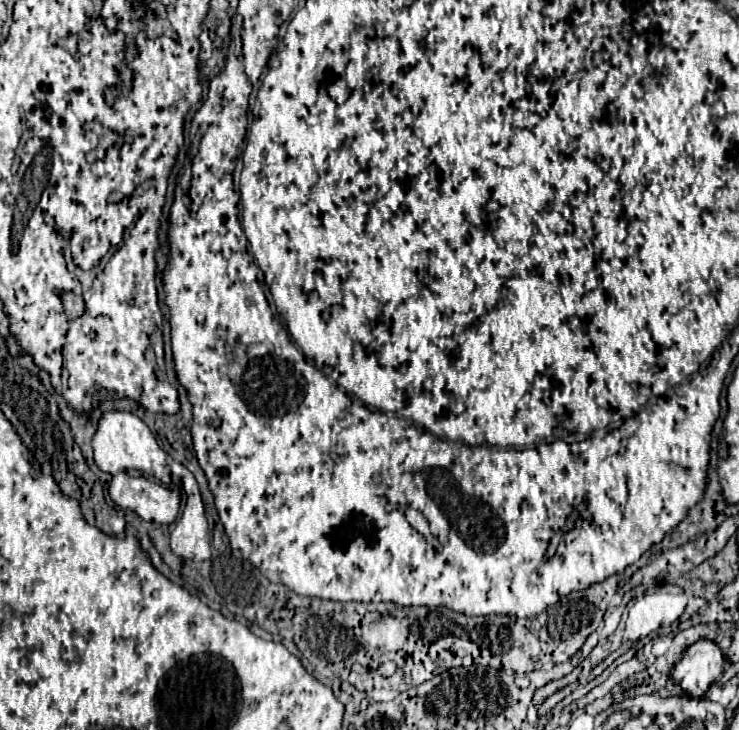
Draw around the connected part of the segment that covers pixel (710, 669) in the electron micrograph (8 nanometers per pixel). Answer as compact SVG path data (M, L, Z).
M699 640L687 648L681 662L671 670L673 682L691 698L703 698L711 684L715 684L723 672L723 654L711 640Z

